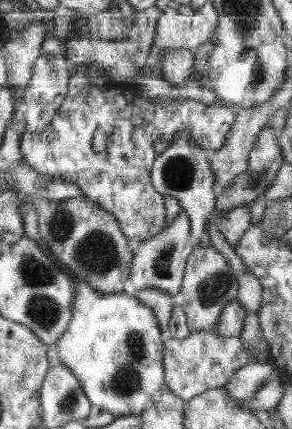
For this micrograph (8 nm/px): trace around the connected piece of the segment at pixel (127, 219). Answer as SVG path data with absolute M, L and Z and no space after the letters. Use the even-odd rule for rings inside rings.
M84 68L73 69L66 97L50 125L42 133L24 133L19 148L25 163L32 169L44 176L75 184L82 190L84 196L116 216L122 232L132 242L132 248L135 249L139 242L154 237L165 227L166 210L163 194L154 189L151 181L151 169L157 156L153 148L154 142L173 140L181 131L186 137L192 138L196 144L211 153L224 145L227 133L231 130L236 118L228 109L228 105L222 102L214 106L206 106L196 100L148 102L135 87L117 85L115 81L115 84L110 85L108 89L101 90L85 75ZM98 129L102 129L106 134L107 144L104 151L96 153L92 150L92 135Z

